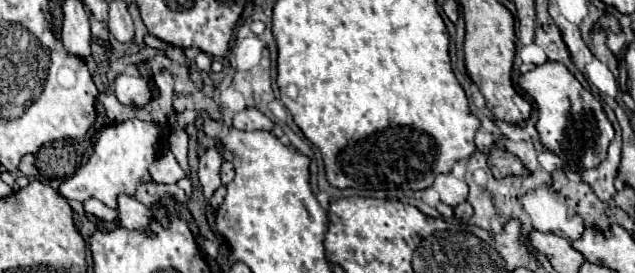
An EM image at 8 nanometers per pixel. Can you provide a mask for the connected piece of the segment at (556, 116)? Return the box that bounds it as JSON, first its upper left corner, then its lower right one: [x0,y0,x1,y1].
[519,61,613,171]

